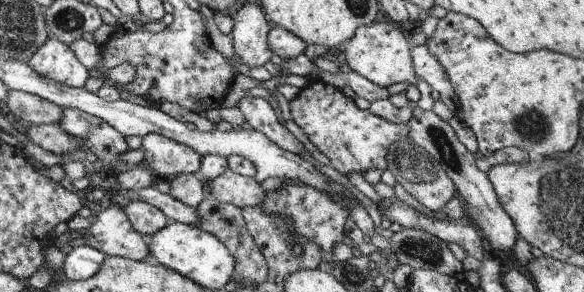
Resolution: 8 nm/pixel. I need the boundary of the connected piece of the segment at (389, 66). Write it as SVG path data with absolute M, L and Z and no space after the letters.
M376 21L369 26L359 26L355 36L343 44L345 50L341 55L347 61L347 66L374 85L382 88L403 82L417 85L419 78L413 67L409 36L406 32L401 32L395 23Z

